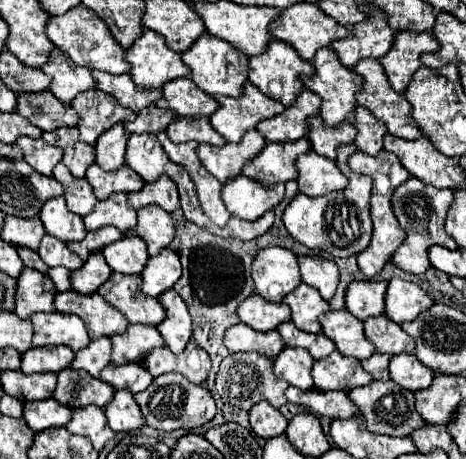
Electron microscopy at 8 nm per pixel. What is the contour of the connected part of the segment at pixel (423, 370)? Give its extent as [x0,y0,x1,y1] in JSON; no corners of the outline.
[390,353,434,391]

